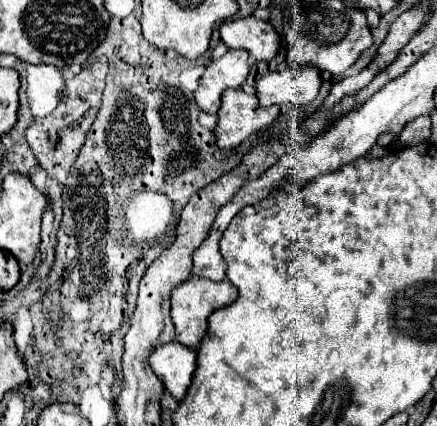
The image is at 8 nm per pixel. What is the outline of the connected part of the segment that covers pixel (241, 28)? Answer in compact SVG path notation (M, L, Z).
M229 19L221 23L221 41L229 49L247 49L255 61L269 61L277 55L279 35L269 21L255 19Z

